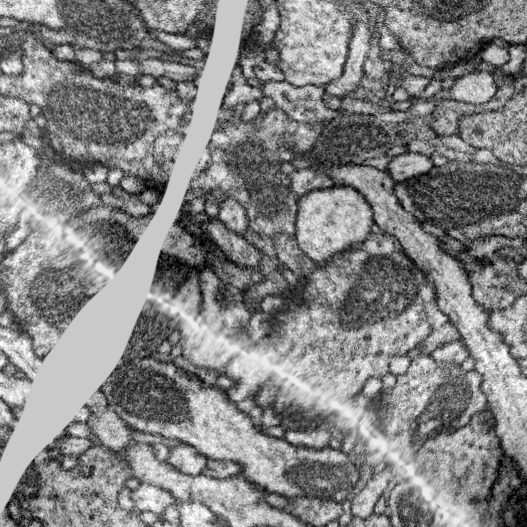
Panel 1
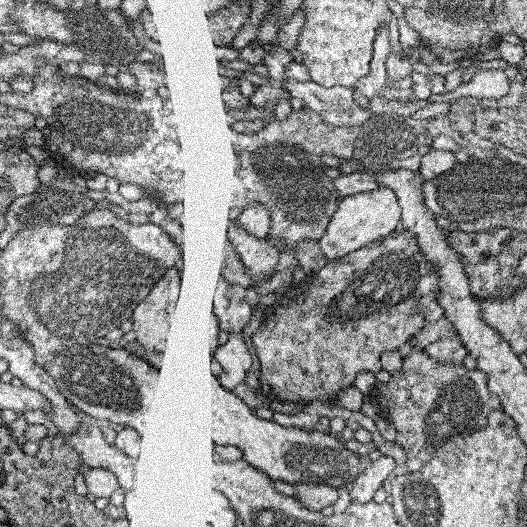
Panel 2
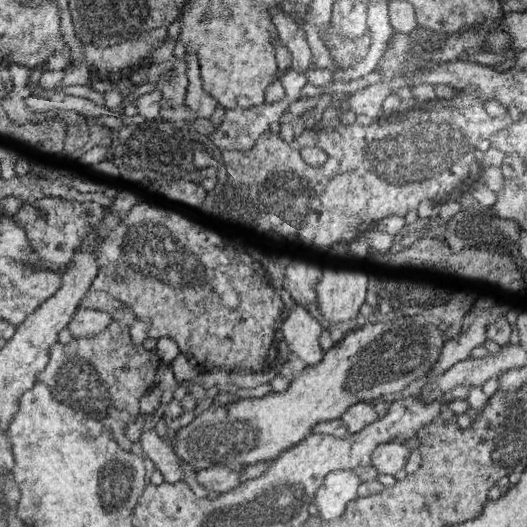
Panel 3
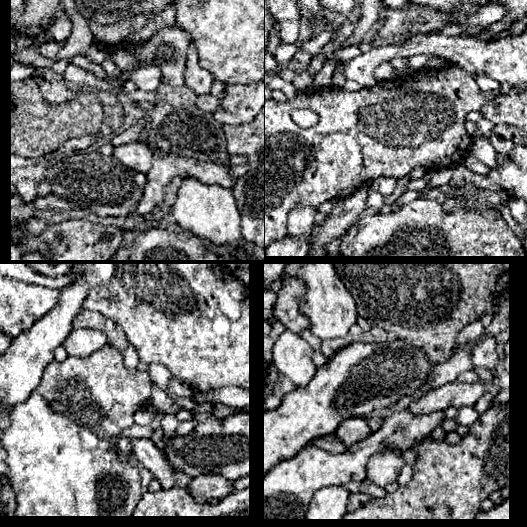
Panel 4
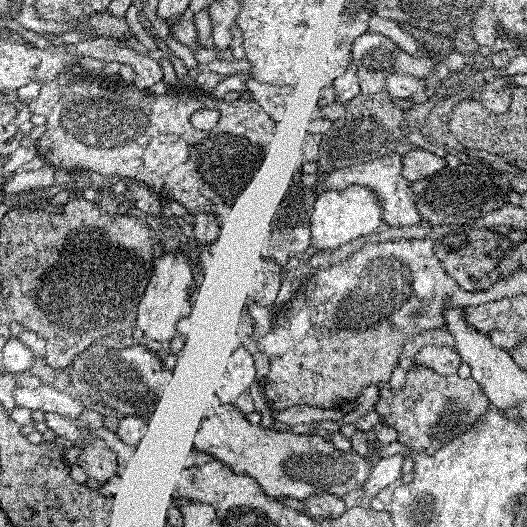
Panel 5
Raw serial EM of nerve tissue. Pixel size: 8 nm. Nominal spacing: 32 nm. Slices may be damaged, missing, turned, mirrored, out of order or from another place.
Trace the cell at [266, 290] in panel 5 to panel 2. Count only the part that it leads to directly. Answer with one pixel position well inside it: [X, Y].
[263, 258]

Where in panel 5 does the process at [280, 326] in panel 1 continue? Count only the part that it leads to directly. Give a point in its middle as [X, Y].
[348, 327]

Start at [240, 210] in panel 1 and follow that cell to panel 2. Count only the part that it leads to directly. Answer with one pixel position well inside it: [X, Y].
[254, 216]

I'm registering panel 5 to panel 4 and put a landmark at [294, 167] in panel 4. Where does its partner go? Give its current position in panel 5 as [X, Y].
[213, 168]

